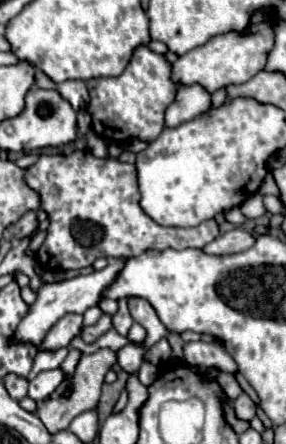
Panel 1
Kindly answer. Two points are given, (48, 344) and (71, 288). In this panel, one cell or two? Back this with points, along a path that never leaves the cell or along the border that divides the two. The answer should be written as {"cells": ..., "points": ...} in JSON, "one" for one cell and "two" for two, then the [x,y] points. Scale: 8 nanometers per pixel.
{"cells":"two","points":[[39,346],[46,333],[66,313],[82,314]]}

